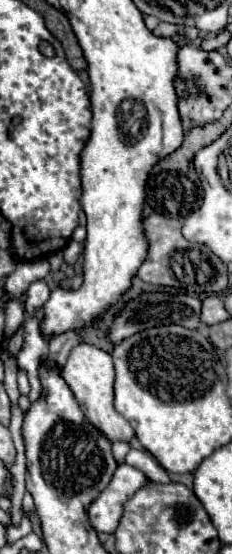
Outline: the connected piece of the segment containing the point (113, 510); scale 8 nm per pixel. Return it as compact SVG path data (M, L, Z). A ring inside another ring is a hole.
M127 463L119 465L109 487L89 507L89 519L95 531L113 533L115 525L119 525L119 517L123 515L123 501L127 501L131 493L137 493L147 483L149 479L141 469Z

